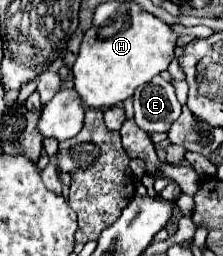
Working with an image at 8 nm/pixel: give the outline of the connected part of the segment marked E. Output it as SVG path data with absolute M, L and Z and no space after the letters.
M154 76L148 84L136 88L134 120L144 132L168 132L178 116L180 102L174 94L174 86L162 76Z

